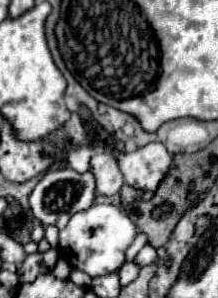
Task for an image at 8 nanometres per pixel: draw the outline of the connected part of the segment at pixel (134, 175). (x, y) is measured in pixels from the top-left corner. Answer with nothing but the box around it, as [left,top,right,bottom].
[112,143,172,191]

